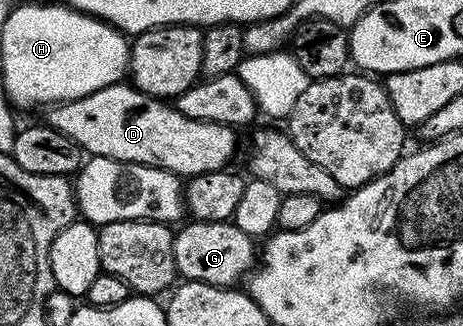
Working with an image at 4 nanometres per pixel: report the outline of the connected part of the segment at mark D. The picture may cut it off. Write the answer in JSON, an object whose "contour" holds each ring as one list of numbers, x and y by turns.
{"contour":[[120,81,85,97,46,108,46,126,65,133,88,156,113,157,126,163,160,167,180,177,221,171,235,155,232,128,209,121,193,121,170,102,141,93,130,82]]}

